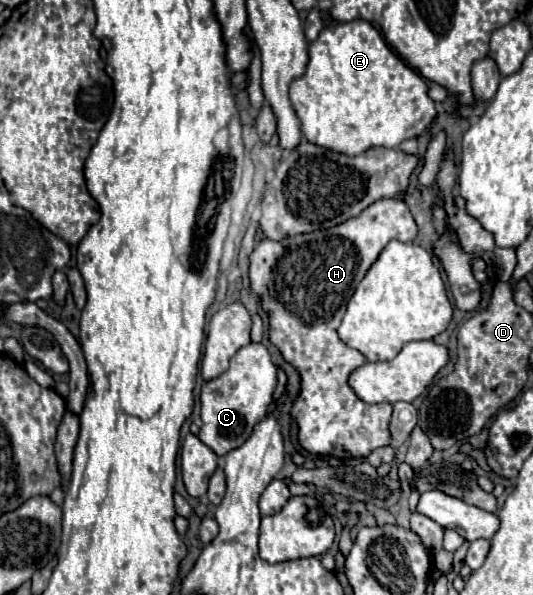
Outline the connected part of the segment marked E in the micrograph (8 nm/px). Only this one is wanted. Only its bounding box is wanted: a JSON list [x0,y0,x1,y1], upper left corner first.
[289,19,437,155]

